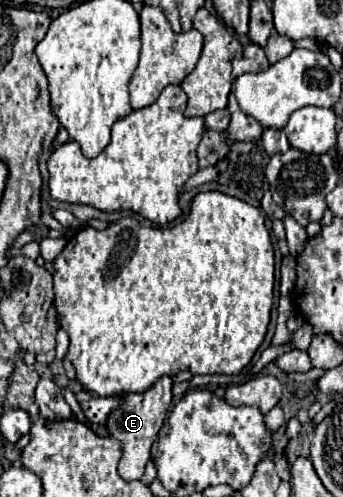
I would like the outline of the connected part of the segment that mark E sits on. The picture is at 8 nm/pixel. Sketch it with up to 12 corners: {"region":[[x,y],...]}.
{"region":[[172,377],[122,393],[104,425],[118,473],[140,481],[172,403]]}

